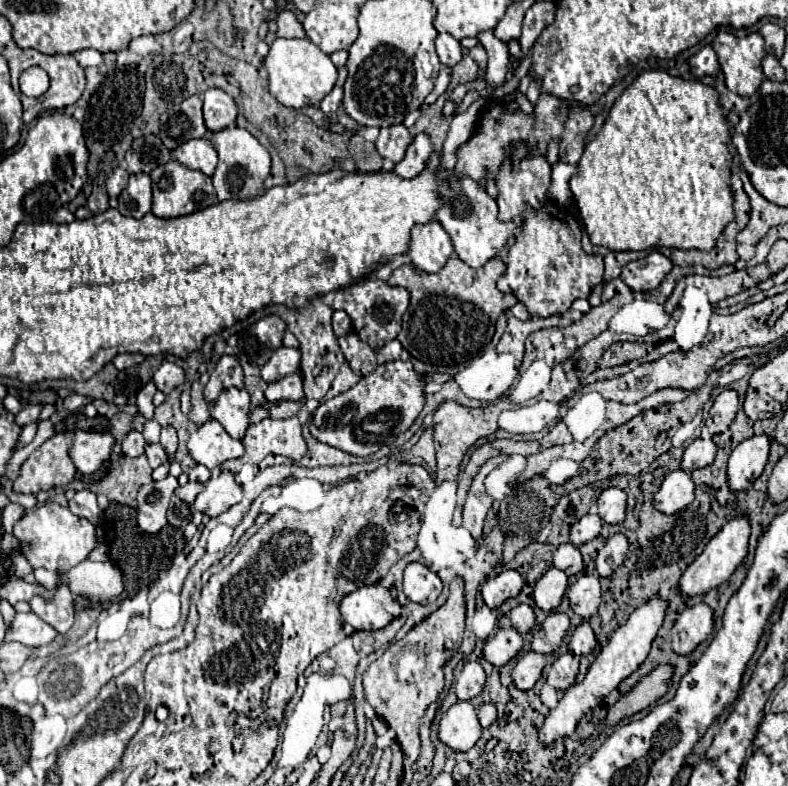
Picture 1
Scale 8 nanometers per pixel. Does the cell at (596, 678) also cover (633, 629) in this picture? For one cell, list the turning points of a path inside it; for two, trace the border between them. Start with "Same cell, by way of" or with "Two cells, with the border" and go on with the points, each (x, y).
Same cell, by way of (611, 657)

